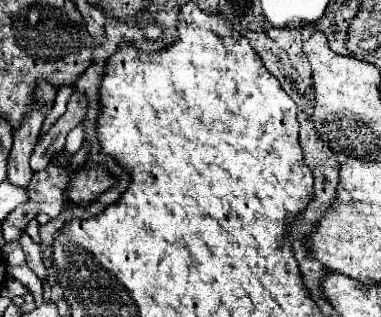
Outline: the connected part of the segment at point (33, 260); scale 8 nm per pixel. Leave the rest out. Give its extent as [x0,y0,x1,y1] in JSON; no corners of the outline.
[19,232,49,282]

